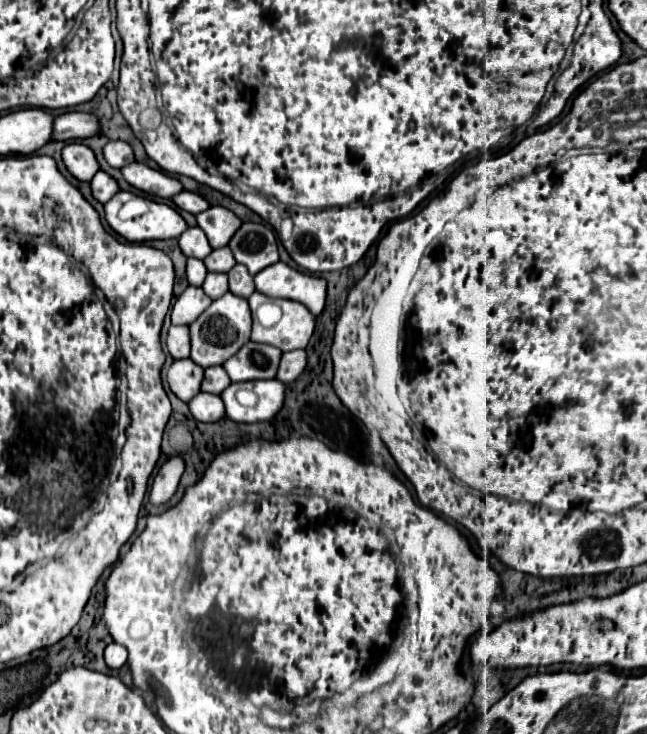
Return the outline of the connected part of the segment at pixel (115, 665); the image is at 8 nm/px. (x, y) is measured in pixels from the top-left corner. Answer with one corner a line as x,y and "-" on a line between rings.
112,642
112,644
108,644
106,650
104,650
104,660
106,660
108,668
112,668
112,670
122,668
122,666
126,664
126,658
128,658
126,648
120,646
120,644
114,644
114,642

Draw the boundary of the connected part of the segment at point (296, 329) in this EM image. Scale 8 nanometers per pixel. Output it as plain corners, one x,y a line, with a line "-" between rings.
254,292
248,298
248,302
250,302
250,310
252,310
252,340
254,342
272,344
272,346
280,348
282,352
308,346
308,340
314,334
316,318
306,306
302,306
300,302
294,302
294,300
270,298
260,292

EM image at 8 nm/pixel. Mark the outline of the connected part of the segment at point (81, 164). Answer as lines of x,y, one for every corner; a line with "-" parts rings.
84,144
66,146
62,152
62,160
64,160
68,172
82,182
90,182
94,178
94,174
100,170
94,152

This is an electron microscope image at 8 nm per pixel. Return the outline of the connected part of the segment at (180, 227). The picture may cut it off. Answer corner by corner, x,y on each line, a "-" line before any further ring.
118,192
110,202
106,202
104,210
106,210
108,226
116,234
126,238
128,242
150,242
150,240
178,238
188,228
184,218
174,208
170,208
166,204
146,200
146,198
140,198
132,192

